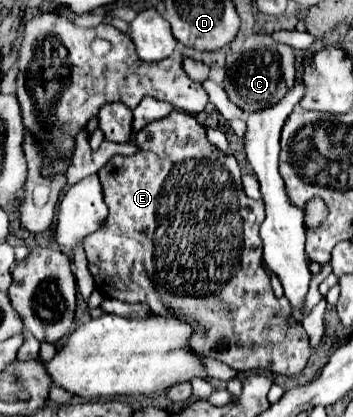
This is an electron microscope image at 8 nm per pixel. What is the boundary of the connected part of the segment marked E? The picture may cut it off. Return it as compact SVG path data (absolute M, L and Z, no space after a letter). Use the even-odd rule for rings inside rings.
M174 109L166 119L162 121L154 121L150 125L146 125L140 133L136 133L134 143L138 147L138 151L134 155L114 155L100 171L100 183L104 189L104 201L108 205L108 217L106 223L102 223L102 229L96 229L94 233L90 233L90 237L86 237L84 241L84 251L88 257L88 269L92 273L94 285L98 287L98 291L104 297L112 297L112 299L120 299L126 303L146 303L150 307L150 287L156 293L154 299L160 301L160 309L166 313L174 313L178 319L184 321L192 321L194 325L198 323L198 327L194 329L192 337L190 337L190 347L194 351L198 351L200 355L206 357L214 357L222 363L226 363L228 367L236 369L236 371L270 371L273 380L277 375L286 375L286 377L294 377L298 373L302 373L302 369L308 363L308 357L312 353L310 349L310 341L308 335L304 331L302 325L286 325L286 315L290 313L290 303L286 301L286 297L274 297L272 293L272 285L270 285L270 275L264 271L264 263L262 263L262 255L260 255L260 237L258 237L258 229L262 225L262 201L254 201L248 199L246 193L242 193L242 175L240 175L240 167L236 157L222 153L216 145L208 143L206 139L206 131L204 127L196 121L194 115L182 111L182 109Z

